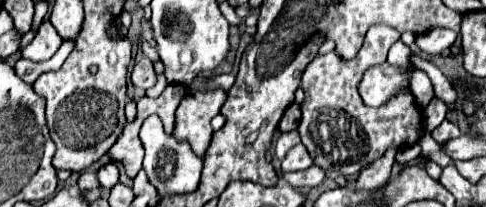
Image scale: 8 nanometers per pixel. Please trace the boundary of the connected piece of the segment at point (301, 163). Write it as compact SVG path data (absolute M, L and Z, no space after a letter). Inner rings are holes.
M302 143L296 145L294 149L290 149L286 153L286 157L282 159L282 169L284 171L302 171L302 169L308 169L312 165L314 165L312 157L308 155L308 151L306 151L306 147Z

